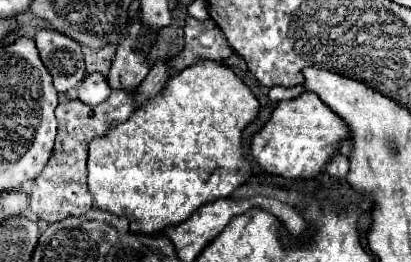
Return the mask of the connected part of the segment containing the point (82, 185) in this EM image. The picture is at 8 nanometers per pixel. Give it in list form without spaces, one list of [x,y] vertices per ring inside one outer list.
[[[114,89],[112,95],[104,103],[98,103],[96,107],[82,103],[80,99],[68,99],[56,107],[58,135],[54,151],[44,171],[36,177],[30,191],[30,209],[32,213],[38,215],[38,219],[56,223],[66,217],[80,217],[92,209],[92,197],[86,187],[88,143],[94,137],[104,135],[108,123],[128,119],[134,107],[136,107],[136,89]]]

